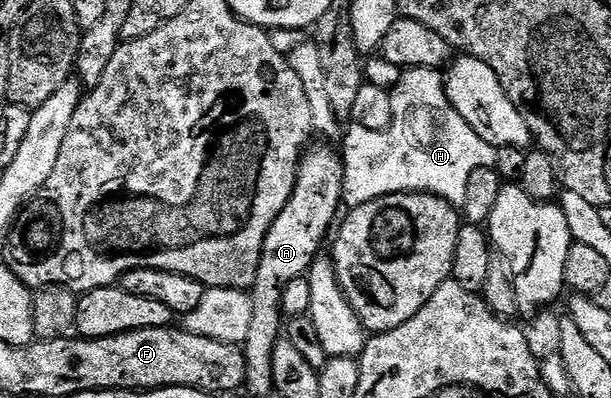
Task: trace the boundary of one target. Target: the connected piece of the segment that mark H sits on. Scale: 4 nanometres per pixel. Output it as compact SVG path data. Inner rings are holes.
M408 68L401 73L402 76L398 80L398 85L392 88L392 122L377 134L358 134L362 136L350 136L343 144L340 144L342 153L342 165L344 166L344 190L342 191L342 202L347 209L356 206L364 206L364 202L372 202L381 196L388 194L396 194L397 192L431 192L434 196L440 196L455 206L461 206L464 202L464 193L468 187L468 177L471 176L472 170L480 170L481 168L492 168L496 162L496 154L498 149L494 145L484 142L484 138L480 138L480 134L476 134L476 130L472 130L472 126L468 126L468 122L464 122L464 118L460 118L460 114L452 106L452 102L446 93L446 81L443 73L437 68Z

